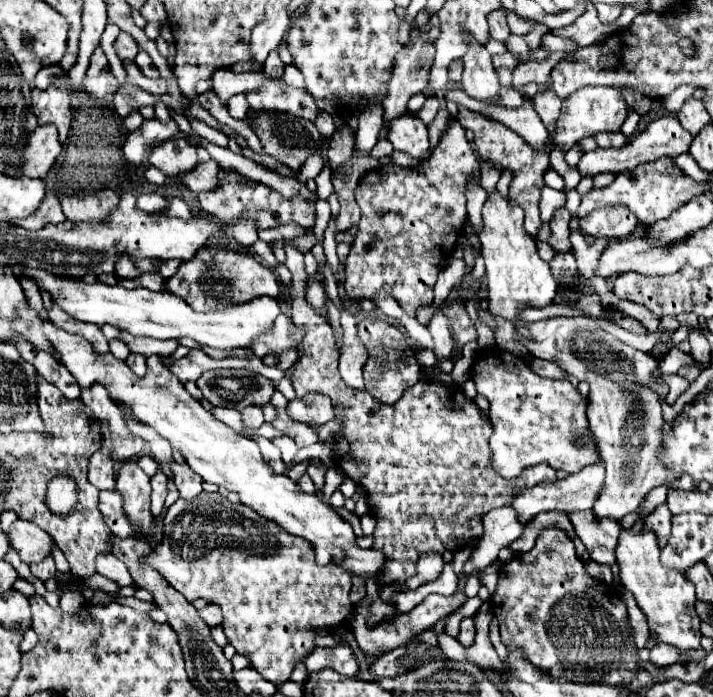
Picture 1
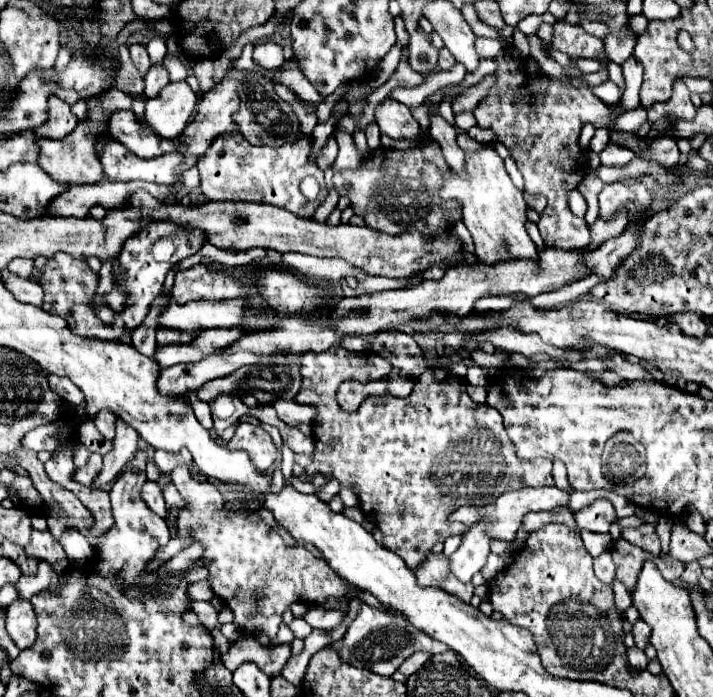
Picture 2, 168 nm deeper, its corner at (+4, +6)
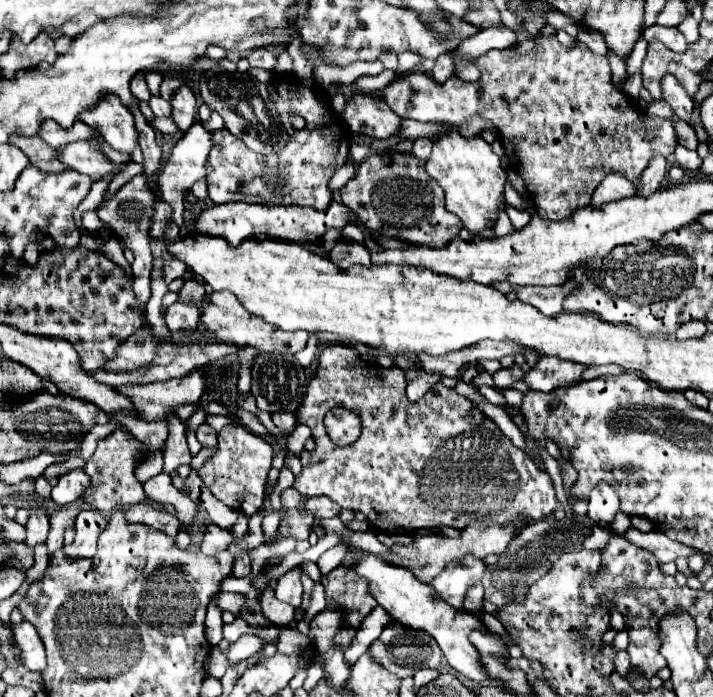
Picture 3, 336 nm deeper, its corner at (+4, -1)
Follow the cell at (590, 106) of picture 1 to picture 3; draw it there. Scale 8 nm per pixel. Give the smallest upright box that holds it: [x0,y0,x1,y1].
[382,36,676,220]

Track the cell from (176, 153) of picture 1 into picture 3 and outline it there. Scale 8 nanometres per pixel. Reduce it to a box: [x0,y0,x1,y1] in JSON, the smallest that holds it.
[80,98,138,154]

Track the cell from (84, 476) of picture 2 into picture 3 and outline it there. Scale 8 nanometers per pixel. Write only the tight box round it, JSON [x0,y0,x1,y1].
[52,468,90,506]

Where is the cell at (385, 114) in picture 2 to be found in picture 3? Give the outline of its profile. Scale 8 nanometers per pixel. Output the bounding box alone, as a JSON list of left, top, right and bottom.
[342,96,402,140]

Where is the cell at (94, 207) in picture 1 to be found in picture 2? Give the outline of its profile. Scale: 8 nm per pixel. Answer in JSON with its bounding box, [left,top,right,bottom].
[38,87,133,185]

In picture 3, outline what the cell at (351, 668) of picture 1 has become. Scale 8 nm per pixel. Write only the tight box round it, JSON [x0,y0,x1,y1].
[368,628,442,678]

